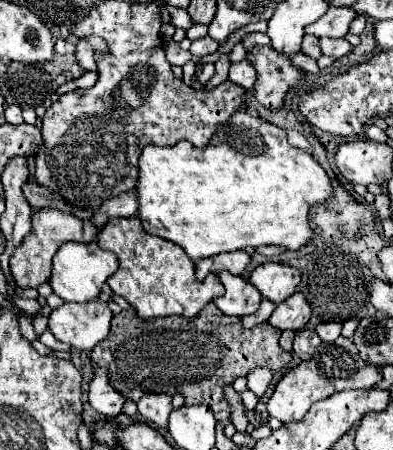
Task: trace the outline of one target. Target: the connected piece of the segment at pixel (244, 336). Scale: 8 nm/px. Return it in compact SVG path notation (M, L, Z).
M211 302L195 318L167 316L137 320L133 308L123 310L113 316L109 336L89 352L89 358L95 368L109 372L111 386L127 400L139 402L145 394L183 394L187 406L207 404L217 420L227 422L231 406L225 400L223 388L247 376L253 368L277 372L293 356L279 346L279 332L269 322L245 330L237 316L225 316Z

